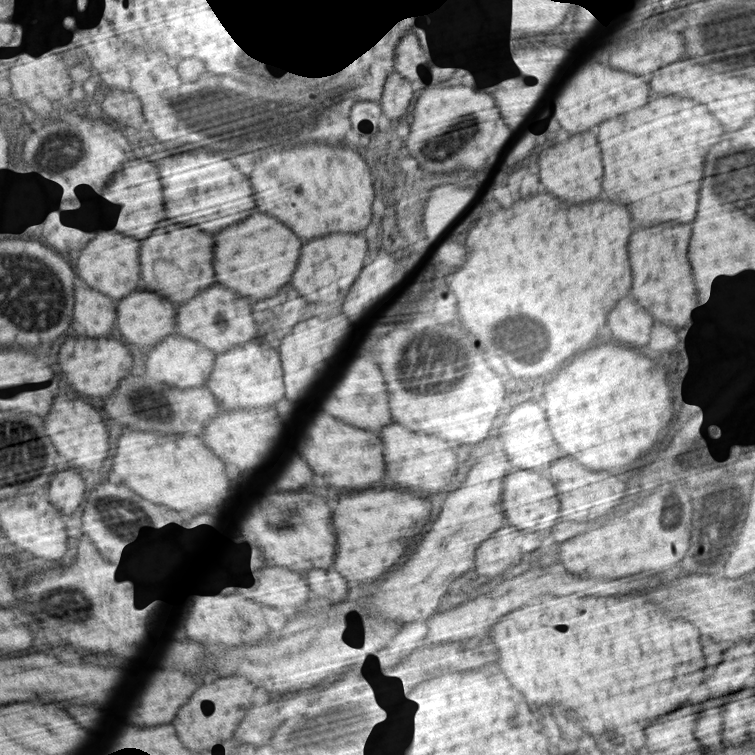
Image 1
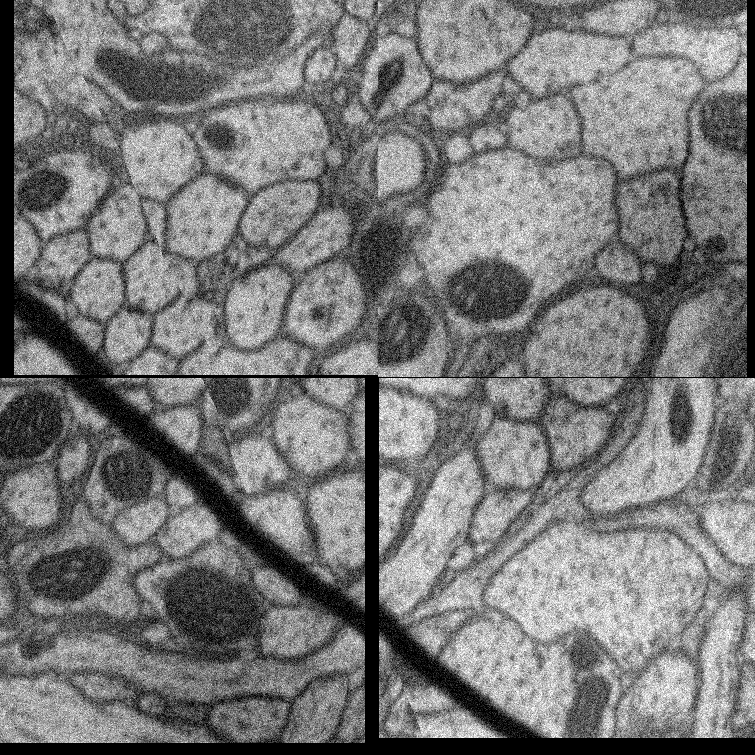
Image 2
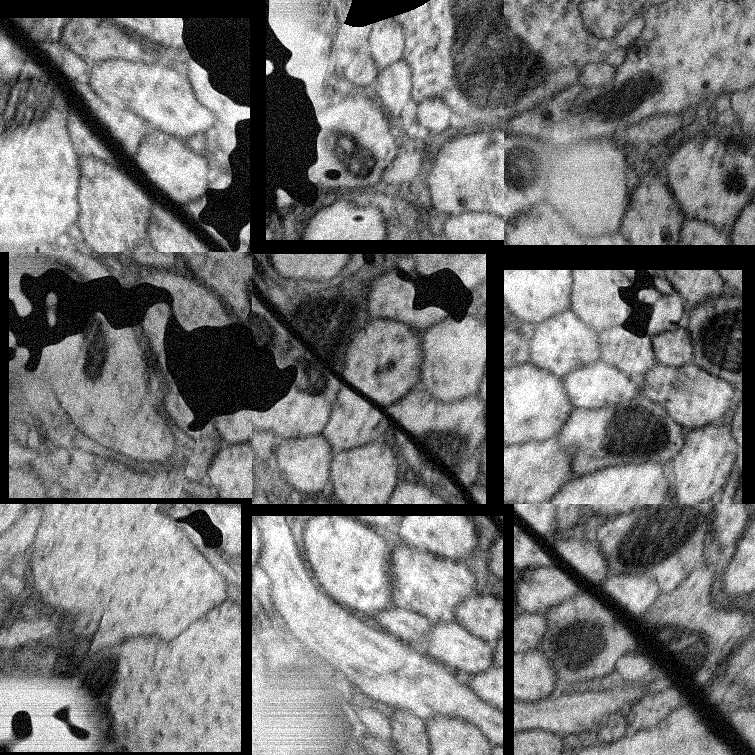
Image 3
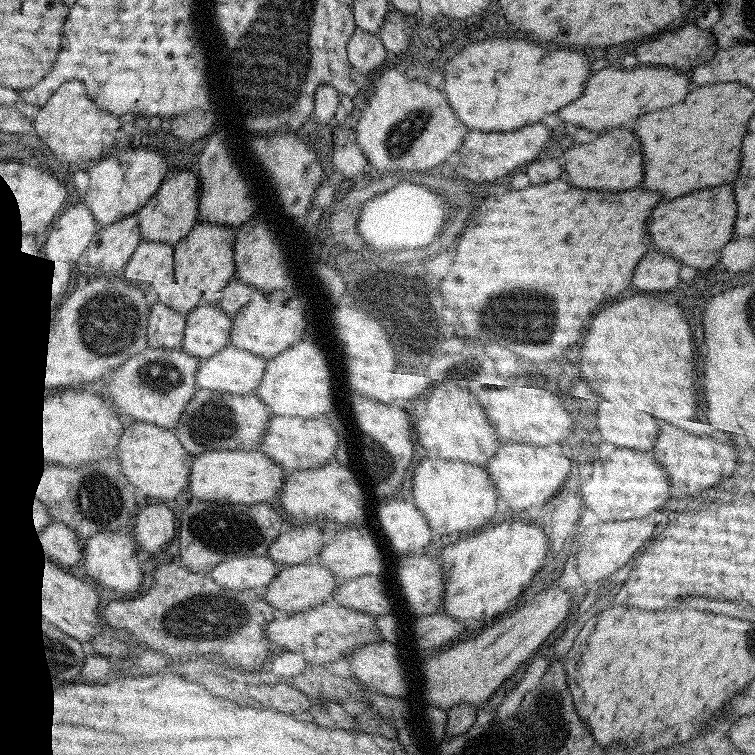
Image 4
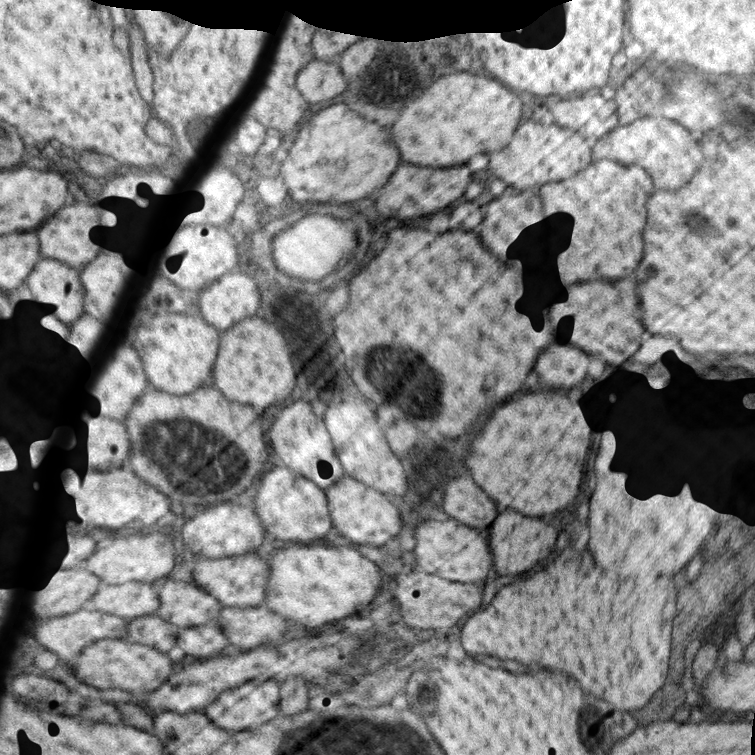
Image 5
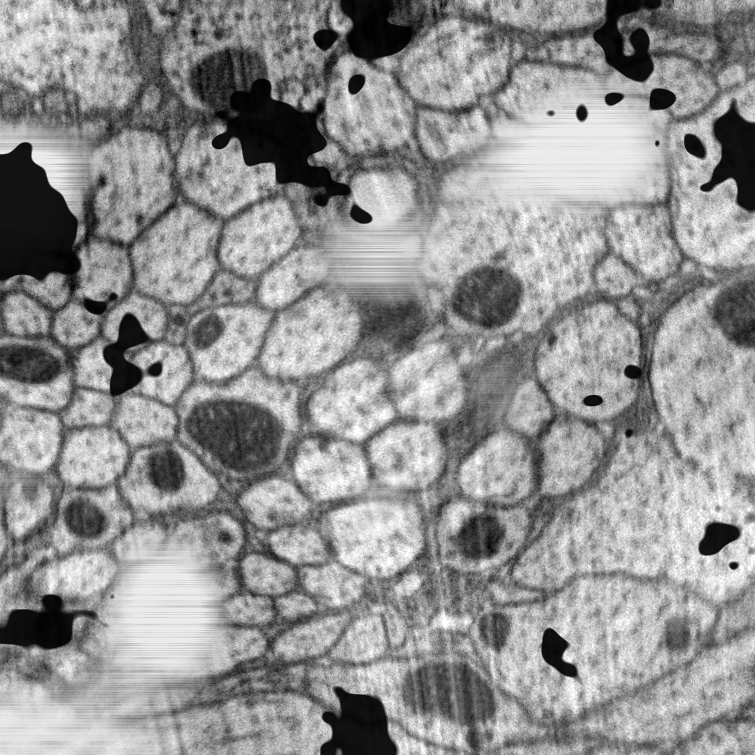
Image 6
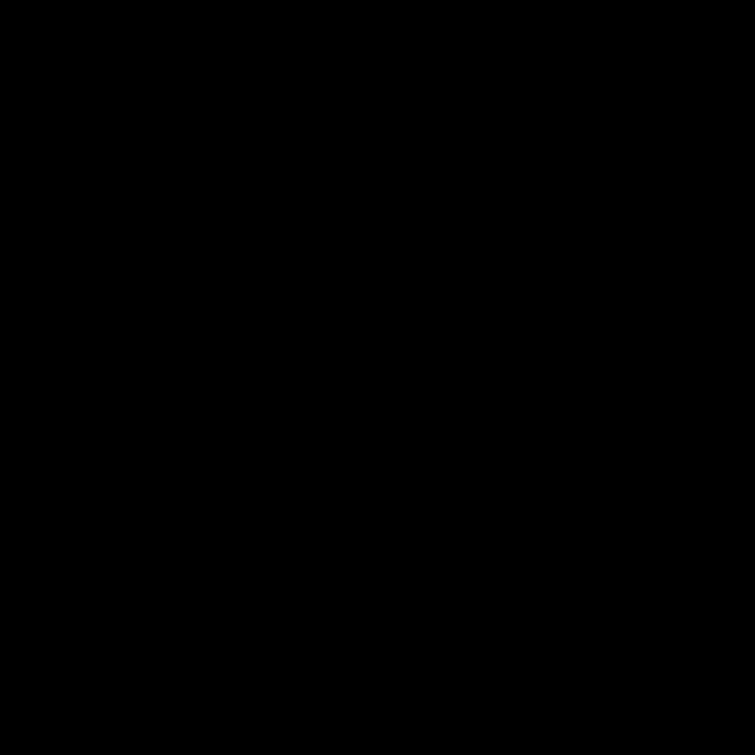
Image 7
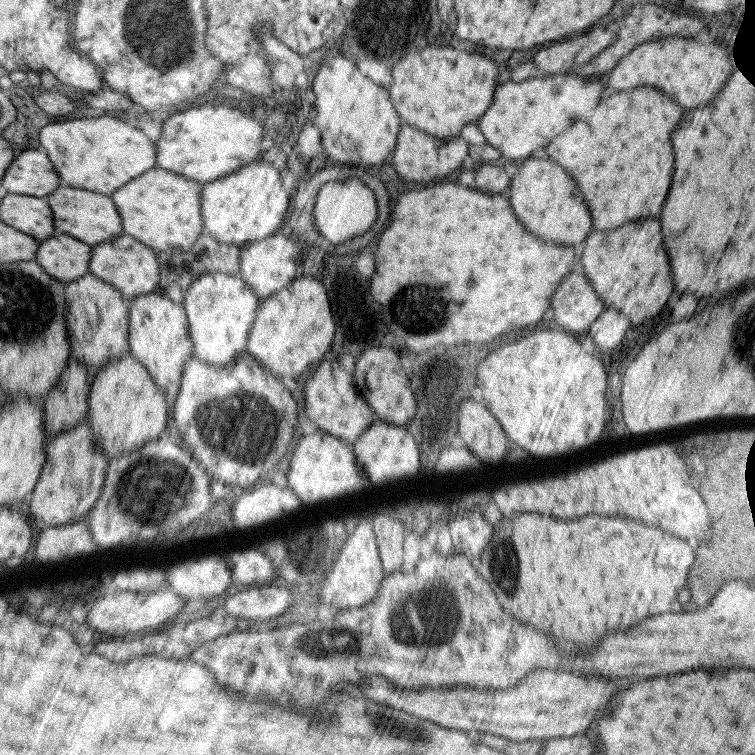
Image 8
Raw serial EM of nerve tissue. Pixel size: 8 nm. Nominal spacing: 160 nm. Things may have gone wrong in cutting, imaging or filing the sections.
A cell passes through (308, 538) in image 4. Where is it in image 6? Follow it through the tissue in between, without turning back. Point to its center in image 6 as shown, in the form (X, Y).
(140, 543)

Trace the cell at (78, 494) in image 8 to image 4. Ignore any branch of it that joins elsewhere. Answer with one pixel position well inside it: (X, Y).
(241, 477)

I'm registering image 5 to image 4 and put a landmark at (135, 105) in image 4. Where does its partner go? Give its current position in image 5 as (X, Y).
(41, 124)

